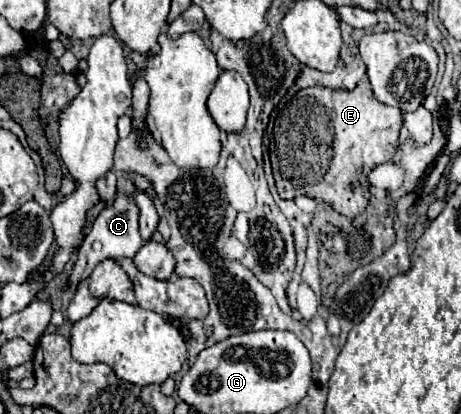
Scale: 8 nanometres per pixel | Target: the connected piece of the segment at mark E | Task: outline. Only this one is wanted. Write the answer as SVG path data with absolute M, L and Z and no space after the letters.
M367 76L351 92L329 90L323 86L299 90L279 112L269 142L269 156L271 156L271 166L273 166L273 176L275 176L279 196L283 200L293 200L295 194L303 194L329 204L331 208L335 208L339 214L347 218L359 216L367 208L371 198L367 174L375 166L393 160L395 148L399 146L401 126L403 126L401 110L395 106L381 104L373 96Z

